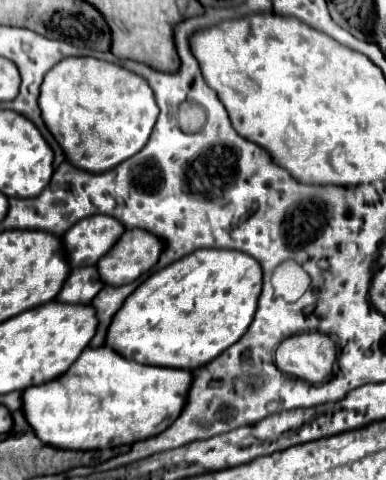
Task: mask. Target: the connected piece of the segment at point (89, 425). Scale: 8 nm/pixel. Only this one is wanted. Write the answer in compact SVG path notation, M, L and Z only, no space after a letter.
M110 346L86 348L80 358L70 366L70 370L46 384L32 386L24 390L24 414L30 426L36 430L36 436L56 448L64 450L100 450L106 446L134 444L138 440L152 438L166 430L182 412L188 390L192 386L192 372L176 368L156 368L126 360L116 354Z

